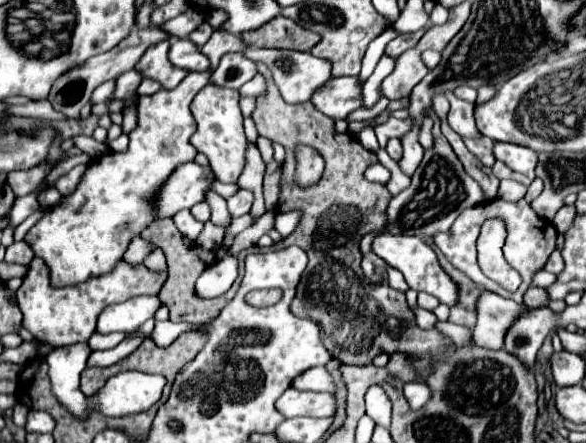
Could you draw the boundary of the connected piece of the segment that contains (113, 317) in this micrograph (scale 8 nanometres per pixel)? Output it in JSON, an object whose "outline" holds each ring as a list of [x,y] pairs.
{"outline":[[[136,296],[122,304],[108,306],[100,318],[96,332],[110,334],[110,332],[124,332],[134,334],[140,324],[144,324],[148,318],[154,318],[156,310],[160,308],[158,296]]]}

